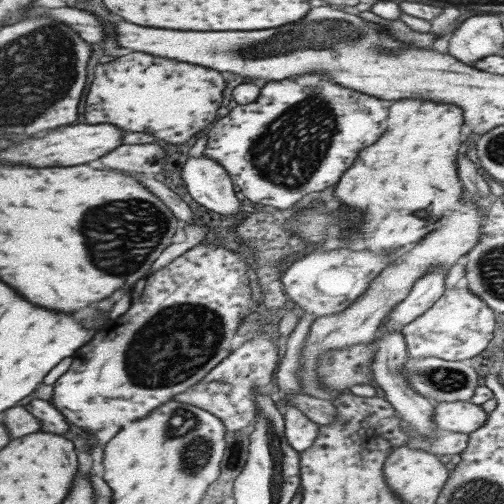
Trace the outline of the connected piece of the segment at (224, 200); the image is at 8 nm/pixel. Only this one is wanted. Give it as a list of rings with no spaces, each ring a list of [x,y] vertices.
[[[189,158],[183,164],[181,180],[193,202],[221,216],[237,216],[241,200],[235,198],[233,182],[223,166],[209,158]]]

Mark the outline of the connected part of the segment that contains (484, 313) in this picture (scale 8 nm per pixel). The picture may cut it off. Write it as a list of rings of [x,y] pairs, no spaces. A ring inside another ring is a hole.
[[[459,282],[457,288],[445,290],[427,312],[403,326],[401,334],[405,338],[409,358],[441,358],[445,362],[467,362],[487,348],[495,328],[495,312],[481,298],[469,292],[463,282]]]

